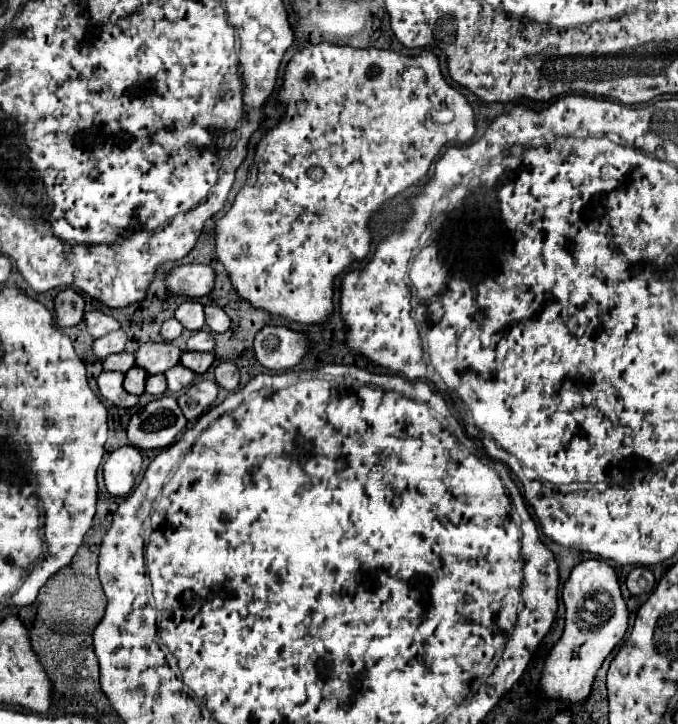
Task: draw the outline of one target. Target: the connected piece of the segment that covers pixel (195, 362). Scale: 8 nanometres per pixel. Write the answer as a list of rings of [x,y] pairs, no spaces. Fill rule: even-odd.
[[[185,351],[181,355],[181,365],[191,369],[193,373],[205,373],[209,369],[209,365],[213,363],[213,353],[193,353],[193,351]]]

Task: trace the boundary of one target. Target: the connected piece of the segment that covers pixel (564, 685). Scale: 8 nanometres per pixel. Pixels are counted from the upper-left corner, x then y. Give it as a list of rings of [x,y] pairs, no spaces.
[[[587,559],[575,565],[563,585],[561,597],[567,607],[565,631],[545,659],[541,689],[547,697],[561,699],[565,703],[583,703],[603,659],[627,631],[627,607],[621,597],[615,569],[601,559]]]

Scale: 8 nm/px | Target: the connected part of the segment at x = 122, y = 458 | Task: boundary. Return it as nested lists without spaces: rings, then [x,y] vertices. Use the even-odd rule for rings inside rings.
[[[125,445],[125,447],[115,449],[103,465],[107,491],[115,497],[129,495],[129,491],[135,485],[135,477],[141,471],[141,465],[143,465],[143,457],[137,447]]]

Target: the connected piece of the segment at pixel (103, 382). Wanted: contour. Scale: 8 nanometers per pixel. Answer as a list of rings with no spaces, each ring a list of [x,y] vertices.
[[[109,371],[109,373],[101,373],[97,377],[97,387],[101,391],[101,395],[115,407],[135,407],[139,397],[135,395],[129,395],[125,389],[123,389],[123,373],[117,373],[117,371]]]

